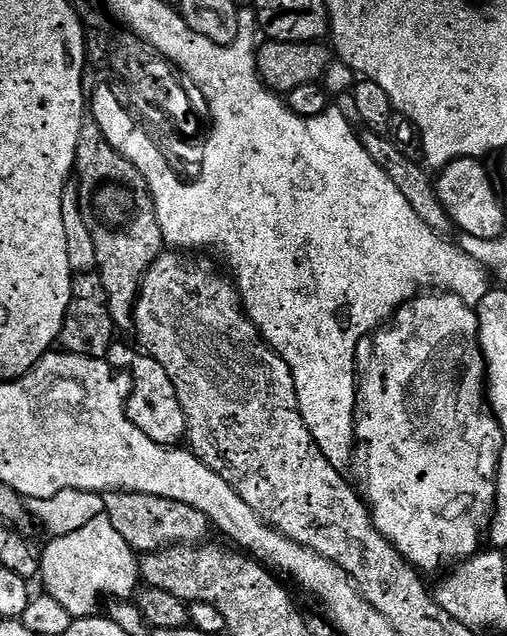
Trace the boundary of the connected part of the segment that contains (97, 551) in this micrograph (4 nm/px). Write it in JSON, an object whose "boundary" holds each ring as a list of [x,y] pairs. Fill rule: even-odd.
{"boundary":[[[105,515],[87,522],[80,530],[72,531],[71,534],[50,539],[43,554],[40,553],[40,581],[43,580],[44,593],[55,598],[57,602],[74,619],[85,619],[94,615],[100,608],[101,598],[129,600],[134,597],[140,583],[140,561],[129,543],[120,537],[119,530],[112,525],[111,520]]]}

